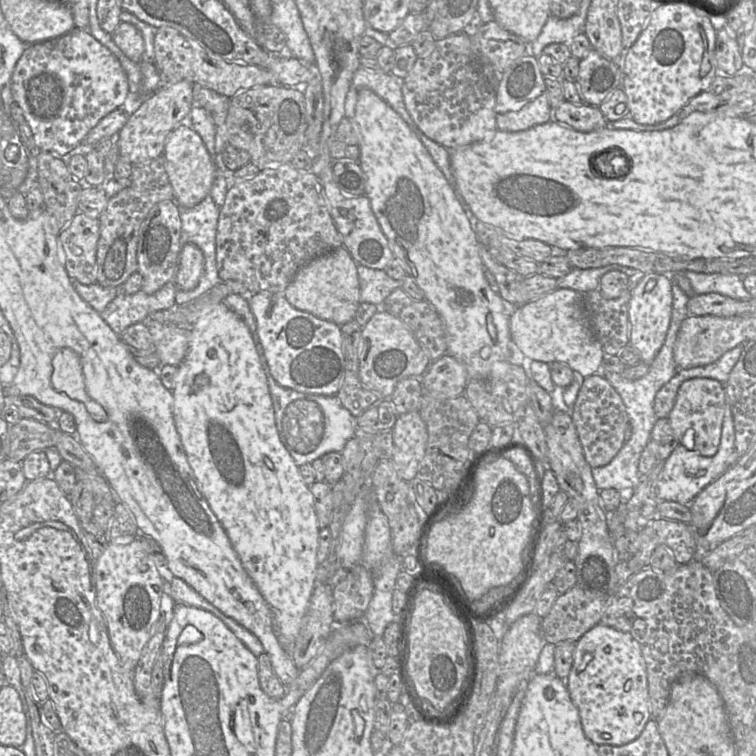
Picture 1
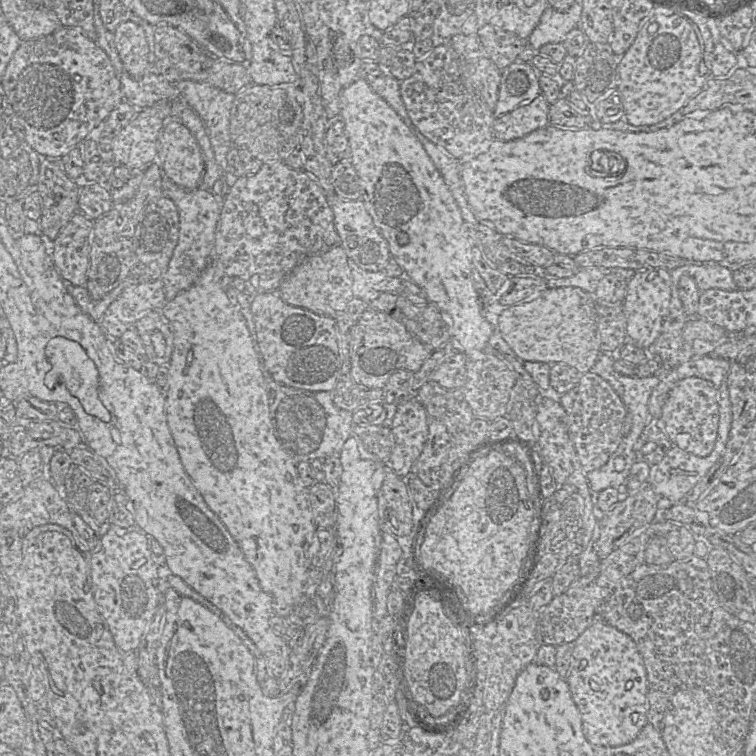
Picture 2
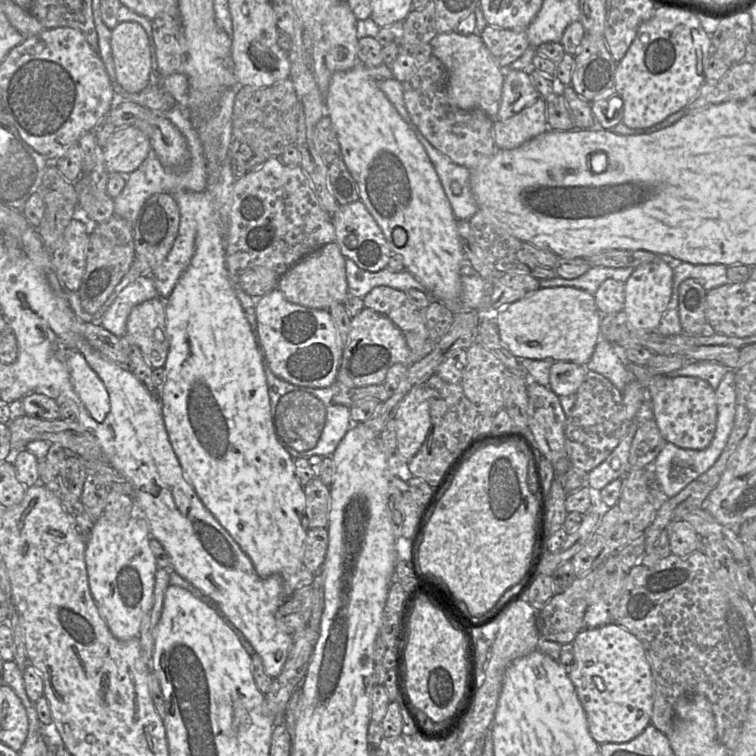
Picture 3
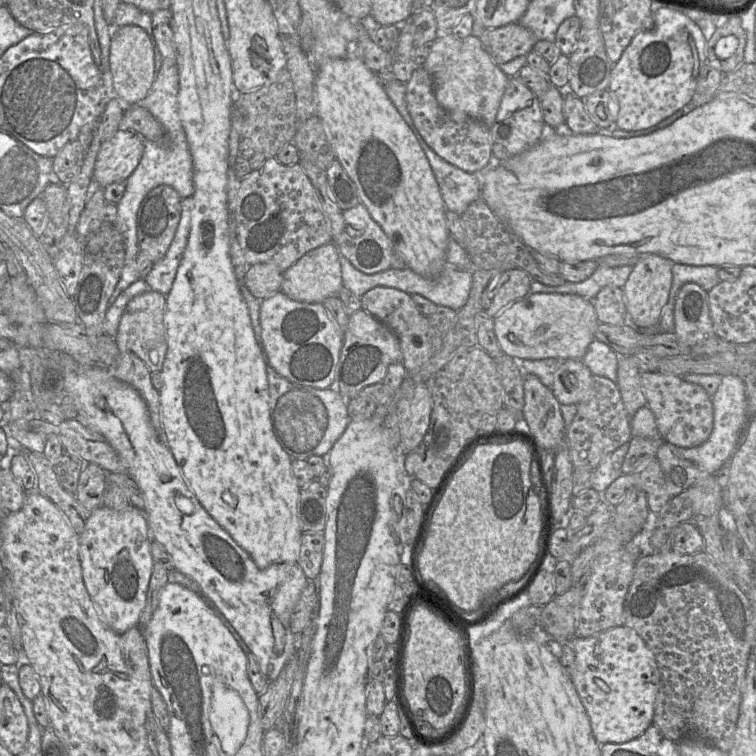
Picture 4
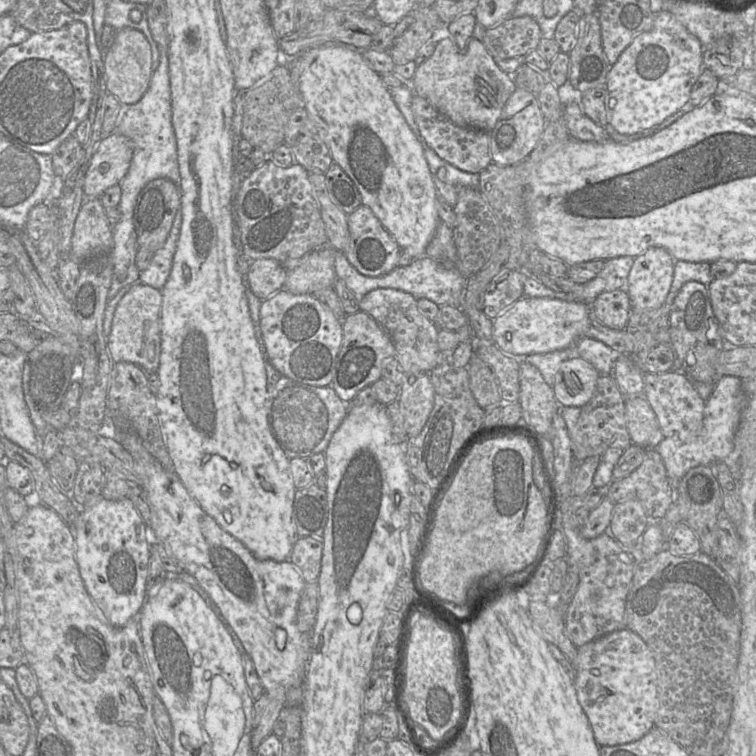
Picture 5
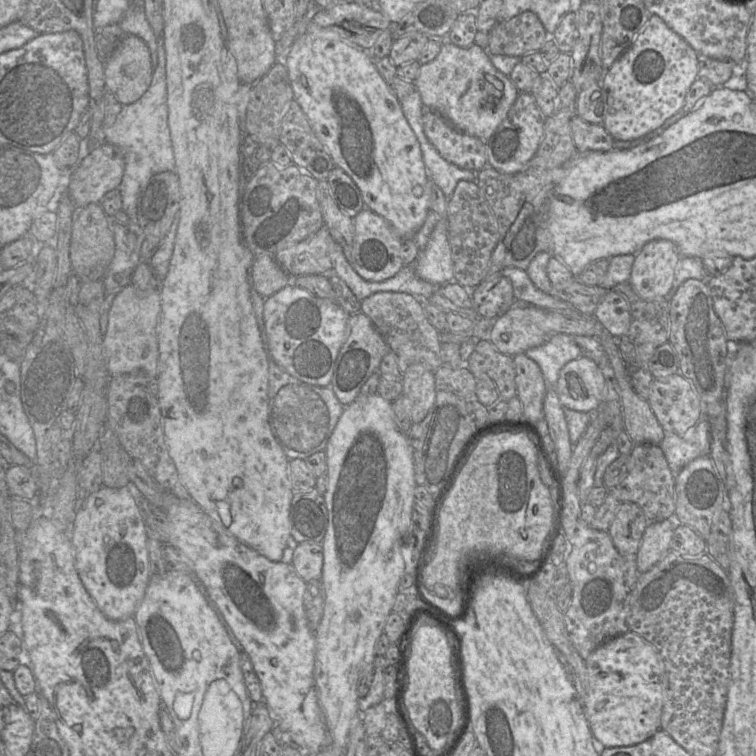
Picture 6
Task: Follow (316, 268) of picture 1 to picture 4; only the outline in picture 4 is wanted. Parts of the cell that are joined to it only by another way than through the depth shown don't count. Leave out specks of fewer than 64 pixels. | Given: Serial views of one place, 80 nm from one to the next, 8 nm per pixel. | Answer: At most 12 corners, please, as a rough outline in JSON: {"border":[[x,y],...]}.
{"border":[[333,242],[283,272],[290,299],[322,303],[342,287]]}

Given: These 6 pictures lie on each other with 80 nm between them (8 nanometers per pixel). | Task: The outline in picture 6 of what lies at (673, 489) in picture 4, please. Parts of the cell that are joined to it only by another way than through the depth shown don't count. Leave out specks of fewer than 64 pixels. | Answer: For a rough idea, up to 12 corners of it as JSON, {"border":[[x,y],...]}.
{"border":[[710,423],[682,435],[666,431],[659,446],[675,479],[695,458],[710,456]]}

